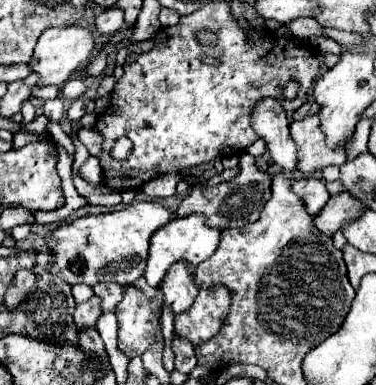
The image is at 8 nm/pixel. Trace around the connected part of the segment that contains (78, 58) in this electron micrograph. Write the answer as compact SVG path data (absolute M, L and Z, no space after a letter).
M71 24L71 26L59 26L59 28L49 28L47 32L43 32L37 40L33 58L29 60L33 72L37 72L41 76L39 86L63 86L73 72L79 72L81 66L87 66L91 62L91 54L95 50L95 34L81 24Z

